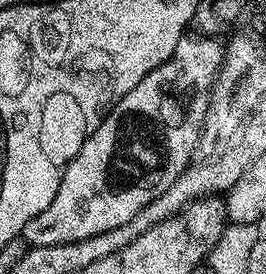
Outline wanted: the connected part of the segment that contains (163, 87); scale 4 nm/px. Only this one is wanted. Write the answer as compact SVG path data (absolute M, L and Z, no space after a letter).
M185 36L178 40L178 48L154 72L150 72L126 96L117 100L115 106L101 117L98 128L82 144L78 156L70 160L64 169L62 180L50 208L46 208L34 220L26 224L22 238L29 247L70 244L110 232L118 224L126 224L134 212L146 208L150 200L162 196L174 180L193 161L196 145L200 139L200 129L204 127L204 117L208 111L208 98L216 73L224 59L224 46L215 38Z

